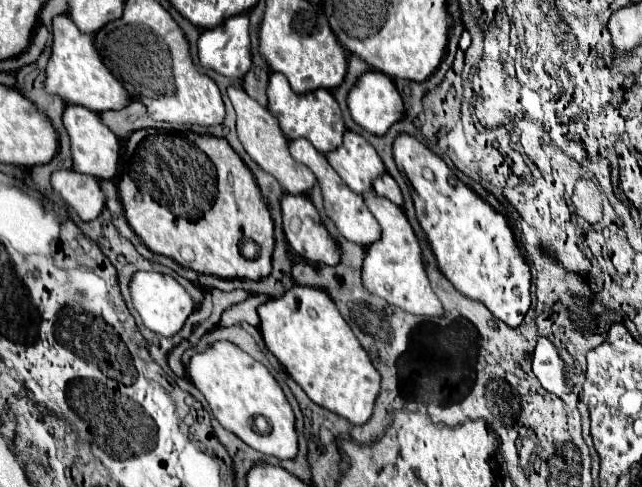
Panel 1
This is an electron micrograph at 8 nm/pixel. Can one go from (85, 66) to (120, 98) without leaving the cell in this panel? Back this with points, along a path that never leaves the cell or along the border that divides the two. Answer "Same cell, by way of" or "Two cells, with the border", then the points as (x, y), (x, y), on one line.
Same cell, by way of (94, 84)

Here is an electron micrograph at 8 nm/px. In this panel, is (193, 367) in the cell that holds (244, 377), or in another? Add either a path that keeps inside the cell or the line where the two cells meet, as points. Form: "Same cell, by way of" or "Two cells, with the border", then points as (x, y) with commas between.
Same cell, by way of (219, 377)

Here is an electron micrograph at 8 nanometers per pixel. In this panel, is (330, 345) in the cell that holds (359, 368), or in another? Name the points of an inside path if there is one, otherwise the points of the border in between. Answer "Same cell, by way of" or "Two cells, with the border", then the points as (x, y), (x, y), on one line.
Same cell, by way of (347, 354)

